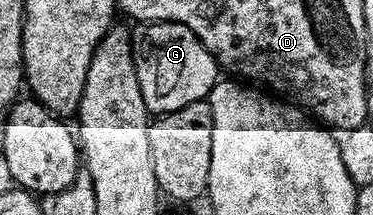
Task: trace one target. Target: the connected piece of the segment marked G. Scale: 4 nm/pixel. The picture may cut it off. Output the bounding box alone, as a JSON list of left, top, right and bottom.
[131,22,221,116]

